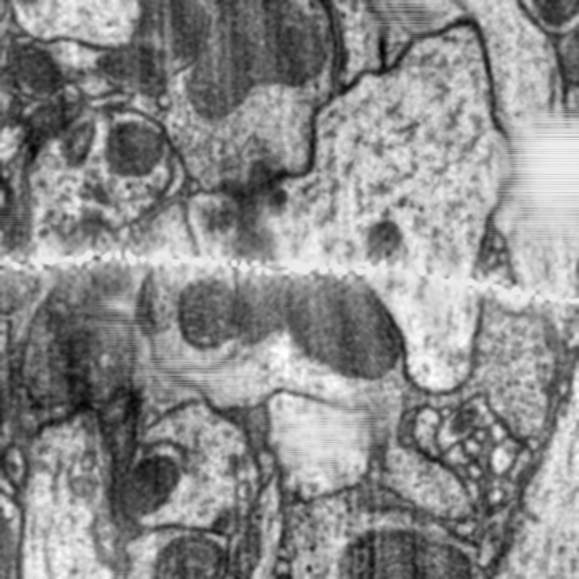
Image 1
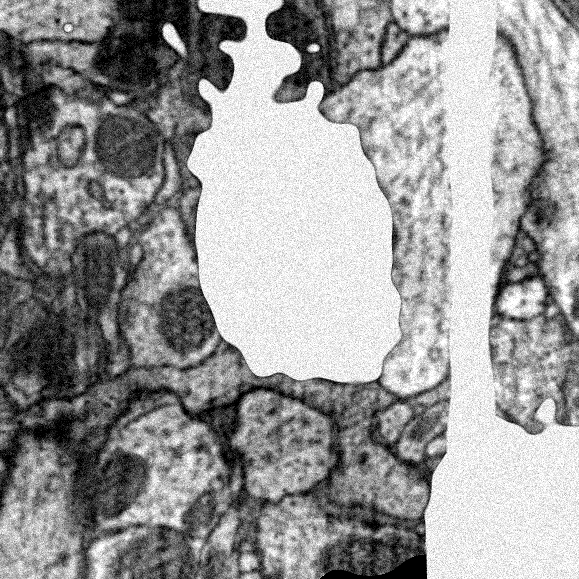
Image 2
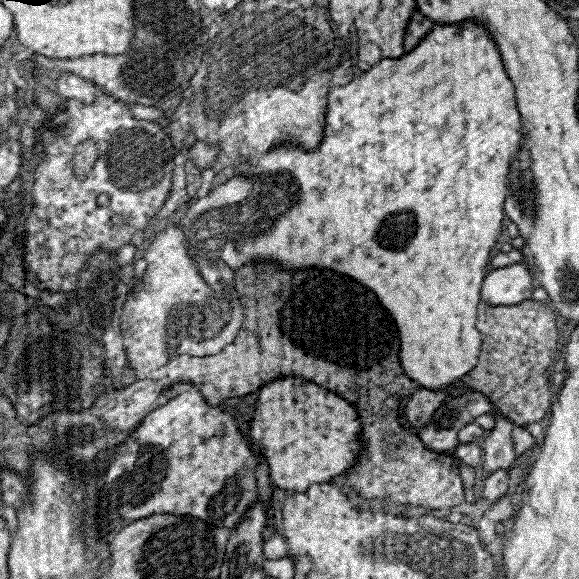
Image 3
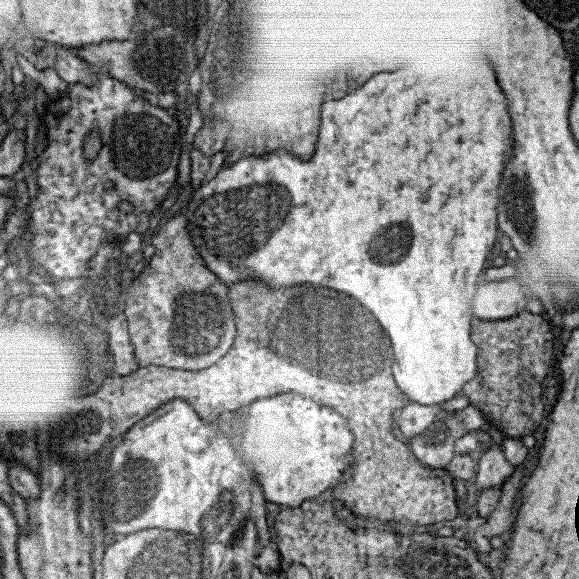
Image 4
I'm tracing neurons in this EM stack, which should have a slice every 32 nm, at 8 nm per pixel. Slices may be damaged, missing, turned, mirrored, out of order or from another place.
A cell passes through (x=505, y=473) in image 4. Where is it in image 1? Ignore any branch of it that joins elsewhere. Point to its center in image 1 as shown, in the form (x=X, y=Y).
(x=503, y=456)

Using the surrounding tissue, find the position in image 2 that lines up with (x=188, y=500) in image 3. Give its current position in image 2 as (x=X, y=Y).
(x=163, y=512)

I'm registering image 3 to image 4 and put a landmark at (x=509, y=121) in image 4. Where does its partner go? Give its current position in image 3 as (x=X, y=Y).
(x=515, y=108)

